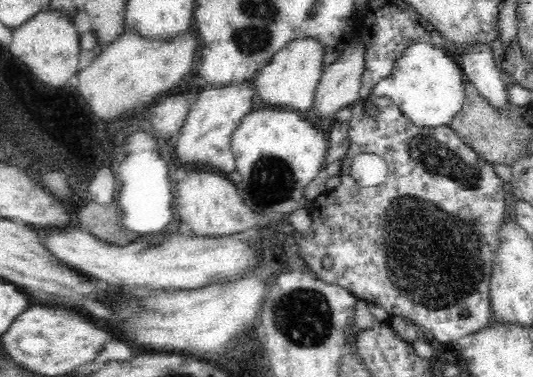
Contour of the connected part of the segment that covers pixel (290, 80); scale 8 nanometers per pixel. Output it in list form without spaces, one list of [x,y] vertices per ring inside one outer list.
[[[299,36],[291,40],[278,53],[274,54],[256,76],[257,103],[266,103],[269,107],[292,108],[294,111],[310,111],[316,86],[324,67],[325,46],[313,36]]]

